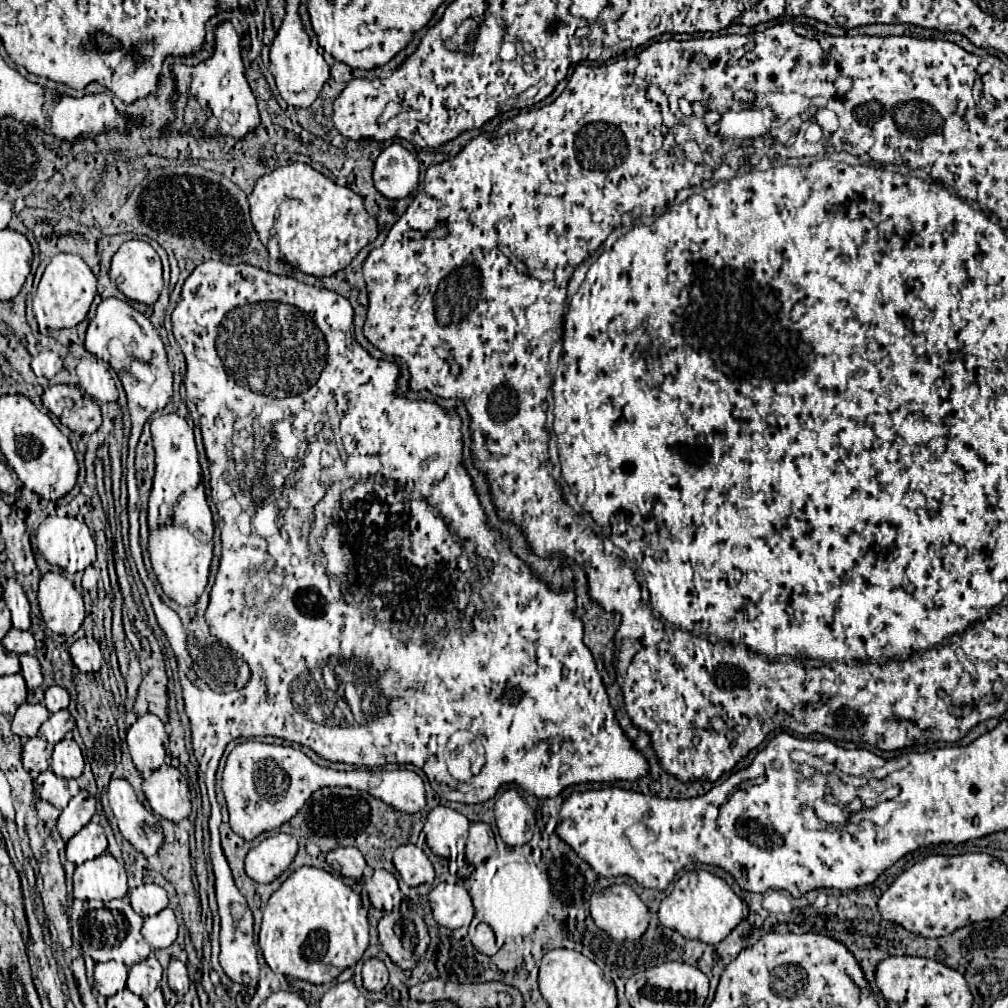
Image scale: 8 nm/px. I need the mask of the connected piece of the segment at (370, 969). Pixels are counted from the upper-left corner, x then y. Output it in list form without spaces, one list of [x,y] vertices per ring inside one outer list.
[[[379,958],[365,960],[363,964],[363,986],[367,990],[383,990],[387,986],[387,968]]]

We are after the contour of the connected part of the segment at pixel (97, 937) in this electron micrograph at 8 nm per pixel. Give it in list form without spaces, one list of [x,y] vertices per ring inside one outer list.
[[[75,900],[71,906],[71,928],[73,928],[73,940],[81,944],[81,950],[85,956],[93,958],[95,962],[109,962],[117,960],[125,966],[133,966],[141,960],[145,960],[151,952],[151,946],[141,936],[143,918],[133,912],[131,904],[127,900]]]

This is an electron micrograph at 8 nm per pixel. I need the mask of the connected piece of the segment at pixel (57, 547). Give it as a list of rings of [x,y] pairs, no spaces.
[[[47,516],[41,526],[35,532],[35,540],[37,540],[37,550],[39,554],[49,562],[55,564],[63,570],[67,570],[69,574],[75,572],[83,572],[91,562],[95,562],[95,542],[93,542],[93,534],[89,532],[85,522],[79,522],[73,516]]]

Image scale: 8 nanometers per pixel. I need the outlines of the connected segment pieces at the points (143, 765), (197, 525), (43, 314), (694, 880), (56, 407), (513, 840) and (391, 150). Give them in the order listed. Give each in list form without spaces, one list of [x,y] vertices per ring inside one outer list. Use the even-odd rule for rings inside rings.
[[[155,714],[141,716],[127,730],[127,746],[139,772],[153,772],[165,762],[165,744],[169,742],[163,722]]]
[[[177,414],[151,422],[155,446],[155,478],[149,494],[149,556],[163,592],[179,606],[191,606],[207,586],[213,552],[213,516],[201,482],[201,466],[193,430]]]
[[[77,254],[55,256],[47,264],[43,278],[37,286],[37,292],[33,296],[33,312],[39,328],[61,330],[61,328],[77,326],[81,320],[85,320],[95,294],[97,294],[97,280],[81,256]]]
[[[695,870],[683,874],[673,892],[659,906],[659,922],[665,928],[677,930],[683,938],[695,938],[705,944],[719,944],[745,916],[749,908],[747,904],[721,880],[705,870]]]
[[[59,384],[45,388],[43,406],[53,412],[63,426],[71,432],[93,434],[101,426],[101,410],[99,404],[83,394],[75,384]]]
[[[507,790],[501,794],[501,798],[495,804],[495,818],[499,834],[505,844],[519,846],[531,840],[535,830],[535,816],[533,810],[527,806],[527,802],[515,790]]]
[[[401,144],[387,146],[373,168],[375,188],[391,200],[407,198],[419,184],[419,162]]]

